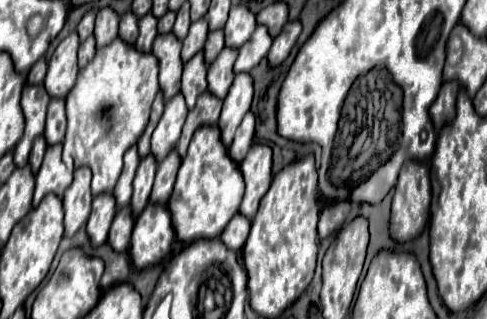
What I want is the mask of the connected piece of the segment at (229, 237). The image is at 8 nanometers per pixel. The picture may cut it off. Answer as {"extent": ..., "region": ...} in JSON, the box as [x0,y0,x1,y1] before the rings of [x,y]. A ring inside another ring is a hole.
{"extent":[221,214,251,252],"region":[[[235,214],[235,218],[227,224],[227,230],[223,230],[221,234],[221,242],[233,250],[233,252],[239,252],[245,242],[247,242],[247,236],[249,236],[249,228],[251,228],[251,222],[241,216],[241,214]]]}

